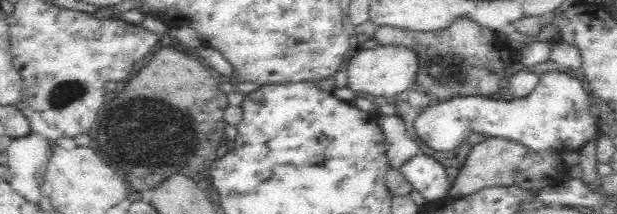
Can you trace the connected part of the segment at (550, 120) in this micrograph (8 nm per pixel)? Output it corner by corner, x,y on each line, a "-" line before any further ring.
519,66
508,78
504,91
515,99
505,101
498,95
471,94
449,99
427,109
414,123
418,139
434,150
448,150
472,134
481,134
513,138
535,150
553,146
563,151
570,147
581,147
598,131
599,120
588,92
577,78
567,72
547,69
537,74
525,66

